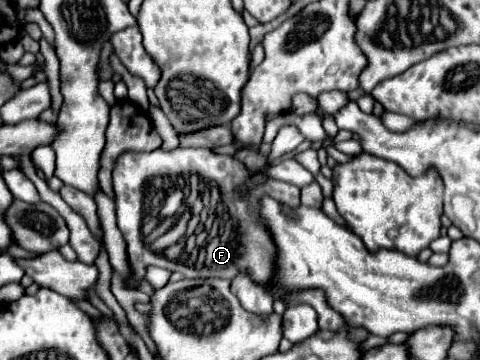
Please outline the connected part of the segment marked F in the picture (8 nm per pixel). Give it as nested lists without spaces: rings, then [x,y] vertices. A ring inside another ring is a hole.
[[[177,147],[173,151],[155,149],[153,153],[121,153],[121,157],[117,157],[117,165],[113,167],[115,215],[117,215],[117,227],[127,243],[127,257],[135,279],[143,281],[147,267],[153,265],[169,271],[179,271],[185,277],[233,279],[237,273],[247,271],[255,283],[265,287],[275,271],[275,245],[265,225],[257,219],[257,199],[261,195],[271,195],[283,205],[299,207],[299,187],[289,185],[285,181],[269,179],[265,185],[245,191],[243,183],[247,177],[251,177],[251,173],[237,159],[229,155],[215,155],[209,149]],[[187,175],[199,175],[203,181],[215,181],[219,185],[219,195],[215,197],[209,209],[203,209],[207,213],[199,215],[197,225],[187,225],[191,229],[183,239],[185,241],[183,255],[179,255],[179,261],[173,261],[163,255],[151,253],[141,239],[143,191],[147,181],[151,181],[153,177],[187,177]],[[221,225],[231,225],[231,229]]]

